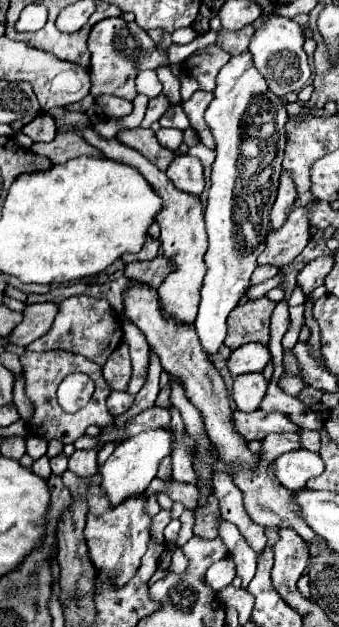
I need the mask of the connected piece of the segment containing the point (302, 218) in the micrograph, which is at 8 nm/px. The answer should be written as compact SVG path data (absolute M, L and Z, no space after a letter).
M310 204L294 208L286 224L278 232L270 232L266 238L266 252L262 252L260 264L290 264L310 240Z

